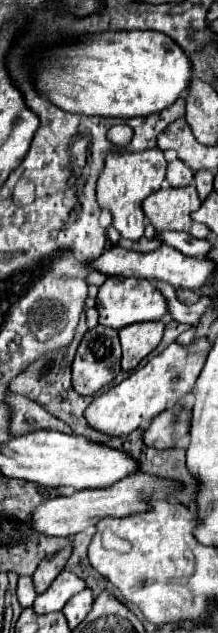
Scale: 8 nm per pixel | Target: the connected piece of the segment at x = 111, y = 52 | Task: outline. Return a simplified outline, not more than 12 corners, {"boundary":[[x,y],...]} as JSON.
{"boundary":[[158,31],[46,53],[36,87],[68,113],[144,117],[188,91]]}

